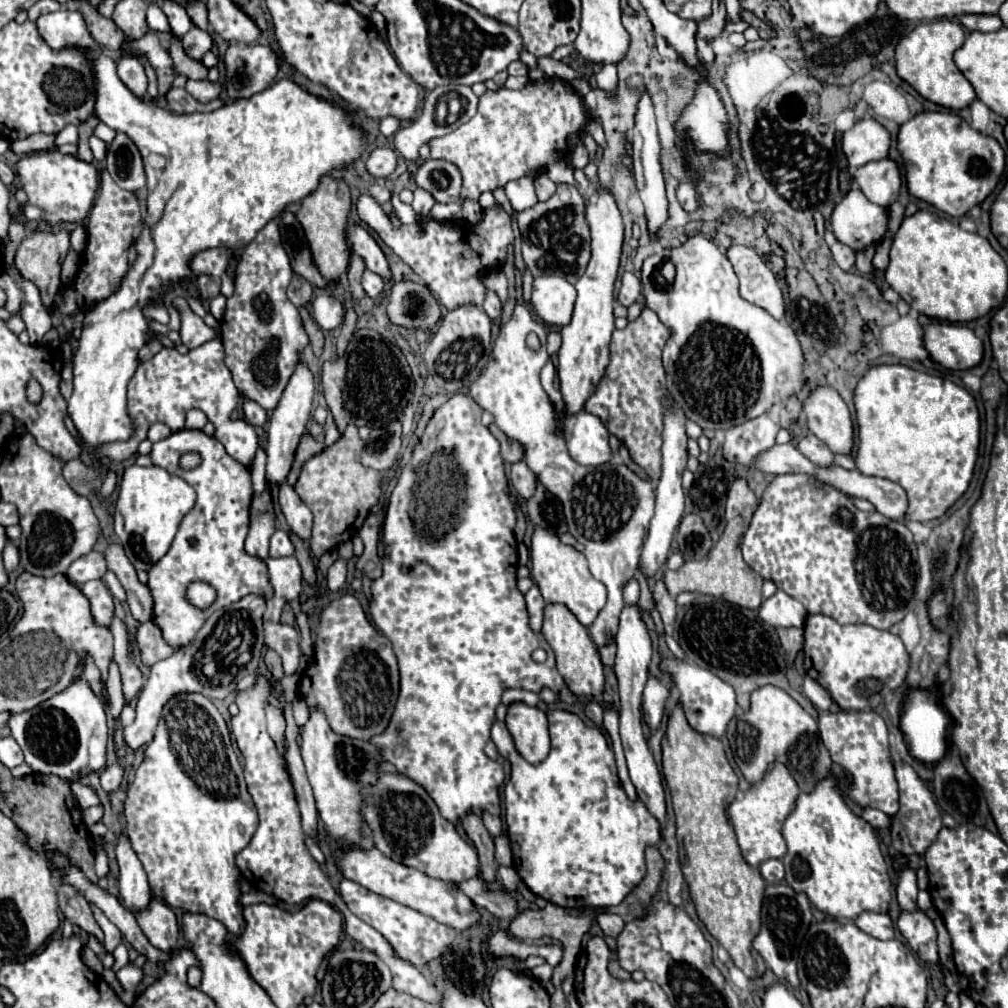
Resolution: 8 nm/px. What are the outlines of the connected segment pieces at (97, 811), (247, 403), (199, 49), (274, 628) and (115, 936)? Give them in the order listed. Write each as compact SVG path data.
M97 805L97 807L89 807L89 809L83 811L83 821L85 821L87 827L99 823L101 817L103 817L103 807L101 807L101 805Z
M243 399L243 413L247 423L253 427L263 427L267 423L267 411L251 399Z
M193 25L185 35L183 35L183 47L187 51L189 57L193 59L201 59L213 45L213 39L207 31L199 29L197 25Z
M265 621L265 645L275 649L283 659L285 675L295 675L299 669L299 633L291 625Z
M93 905L91 909L93 909L93 913L95 913L95 919L97 919L99 927L101 927L103 933L105 933L103 945L105 945L105 949L107 949L109 953L113 953L113 949L121 943L121 931L119 931L119 929L105 917L105 913L103 913L101 909L97 909L97 905Z

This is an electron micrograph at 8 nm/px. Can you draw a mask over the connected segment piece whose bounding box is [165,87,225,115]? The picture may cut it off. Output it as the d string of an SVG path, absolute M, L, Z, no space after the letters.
M171 87L165 95L167 99L167 109L177 113L177 115L189 115L189 113L197 113L197 111L215 111L219 107L223 107L225 103L221 99L215 99L215 101L209 101L209 103L199 103L195 101L187 91L185 87Z

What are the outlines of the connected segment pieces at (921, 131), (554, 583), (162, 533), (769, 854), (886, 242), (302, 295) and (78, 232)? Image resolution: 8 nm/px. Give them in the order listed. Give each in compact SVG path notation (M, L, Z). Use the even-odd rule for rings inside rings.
M954 111L925 112L915 115L905 125L901 125L897 149L901 151L905 159L907 169L907 187L909 193L917 199L933 205L941 213L949 217L963 217L973 209L975 205L981 205L995 185L1001 181L1001 175L1005 171L1005 151L1003 147L989 135L983 135L969 127L969 123Z
M537 527L531 541L531 577L539 585L545 603L565 605L585 627L591 627L599 611L605 607L605 585L591 575L585 555L571 545L563 545L557 535Z
M131 465L125 469L115 505L115 533L133 567L149 571L151 565L155 565L169 551L181 519L193 509L193 505L195 491L181 477L155 465Z
M773 763L769 767L769 771L765 773L765 777L759 783L755 783L743 795L743 799L739 799L739 801L735 799L729 805L731 823L735 827L741 853L749 865L759 867L767 859L773 859L773 857L781 859L785 855L787 845L785 845L785 839L781 835L781 825L787 819L787 815L795 809L797 795L799 795L799 787L793 781L793 777L789 775L789 771L785 769L785 765Z
M883 239L877 245L877 255L873 259L875 269L887 269L887 265L889 265L889 249L891 249L891 239Z
M293 275L291 279L291 285L287 289L287 295L289 295L289 301L295 305L295 307L303 307L309 303L311 295L313 295L313 287L309 281L305 281L303 277L297 277Z
M77 225L73 231L71 231L71 247L77 251L77 253L83 253L85 249L85 227L83 225Z

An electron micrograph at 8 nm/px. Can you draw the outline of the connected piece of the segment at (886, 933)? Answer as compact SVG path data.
M865 911L855 919L855 925L877 939L893 939L895 937L895 925L893 925L891 917L883 915L883 913Z

